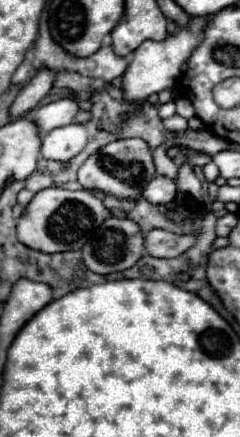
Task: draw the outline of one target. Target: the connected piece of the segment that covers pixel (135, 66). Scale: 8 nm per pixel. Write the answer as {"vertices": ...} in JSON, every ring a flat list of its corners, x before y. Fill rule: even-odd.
{"vertices":[[194,16,176,34,170,34,160,42,154,42,154,40,142,42,134,50,134,58,130,60,130,66,126,68,126,74,124,74,124,82,122,82,124,98,134,104,142,104,150,94,158,94,166,88,174,88,180,78,180,70,184,62,190,58,192,50,202,42,204,30,206,30,206,18]]}

